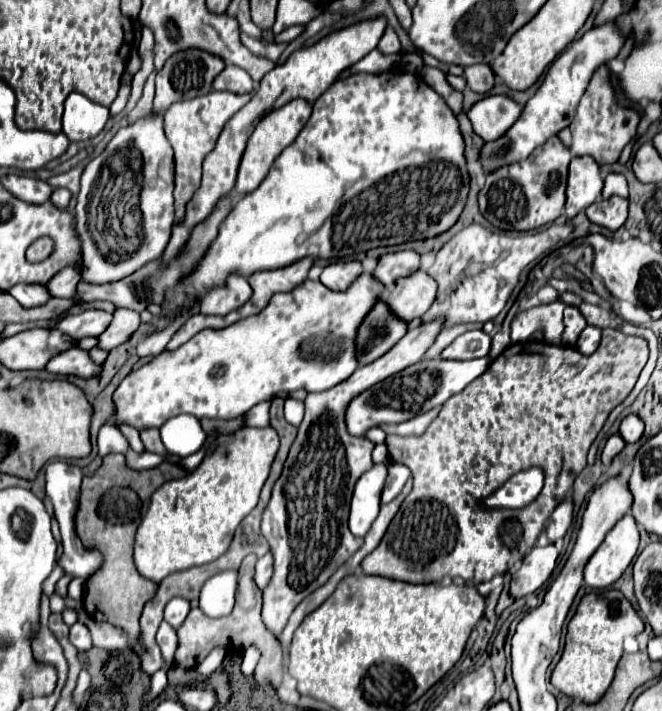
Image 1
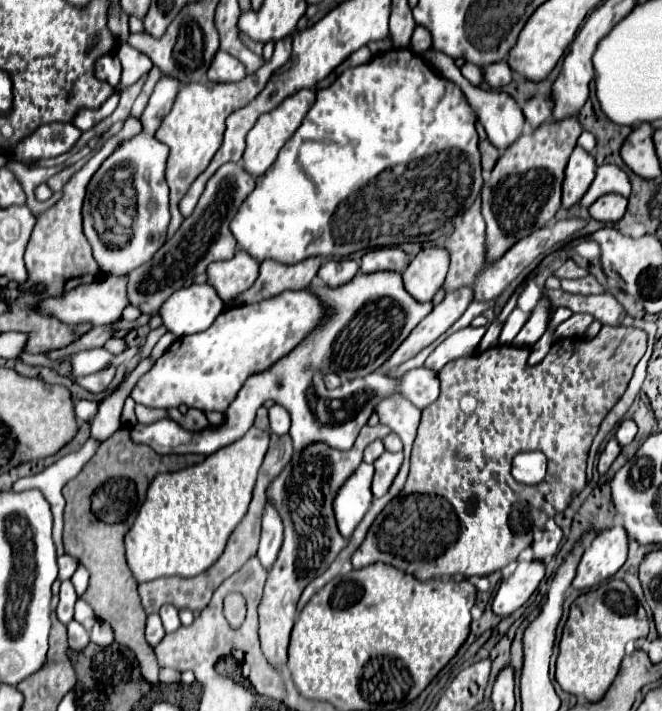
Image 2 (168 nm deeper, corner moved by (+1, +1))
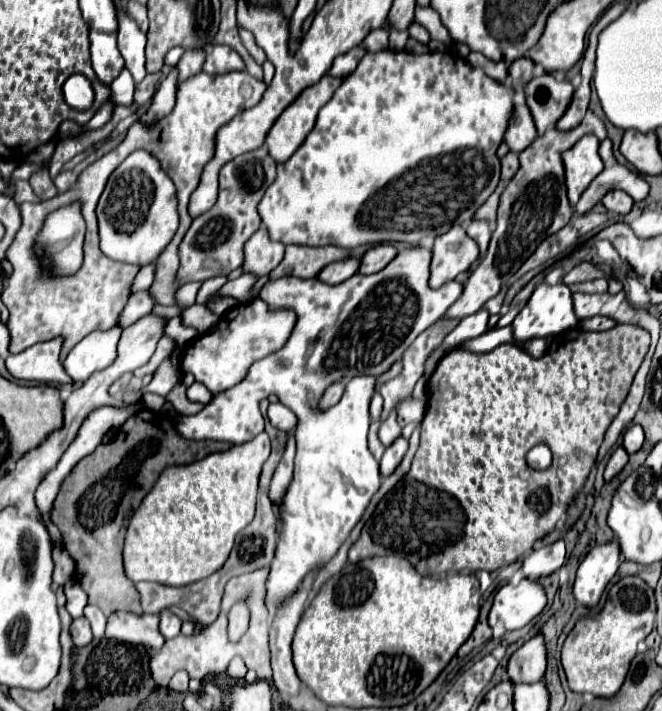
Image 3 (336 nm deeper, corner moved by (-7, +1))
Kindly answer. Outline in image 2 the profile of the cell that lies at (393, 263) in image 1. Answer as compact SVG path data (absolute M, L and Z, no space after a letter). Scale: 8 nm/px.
M385 247L367 251L361 259L361 273L375 273L375 271L403 271L405 269L405 253L399 247Z

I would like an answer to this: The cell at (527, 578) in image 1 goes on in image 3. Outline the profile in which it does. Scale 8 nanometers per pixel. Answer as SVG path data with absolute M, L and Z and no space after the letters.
M523 577L517 585L507 583L495 595L489 625L495 627L501 623L507 631L521 629L543 611L545 603L545 589L539 581Z

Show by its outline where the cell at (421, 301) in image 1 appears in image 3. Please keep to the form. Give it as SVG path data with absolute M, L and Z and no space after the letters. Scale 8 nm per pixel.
M455 225L447 233L439 235L433 245L429 287L439 289L447 281L453 281L477 259L477 255L479 249L475 241L461 227Z

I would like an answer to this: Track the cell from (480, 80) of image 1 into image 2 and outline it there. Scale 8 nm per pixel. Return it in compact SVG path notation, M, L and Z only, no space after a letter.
M501 61L501 63L497 63L497 65L491 65L491 67L487 67L487 71L485 71L485 81L487 81L491 87L495 87L495 89L509 85L511 79L513 79L513 71L511 71L511 67L509 67L507 61Z

